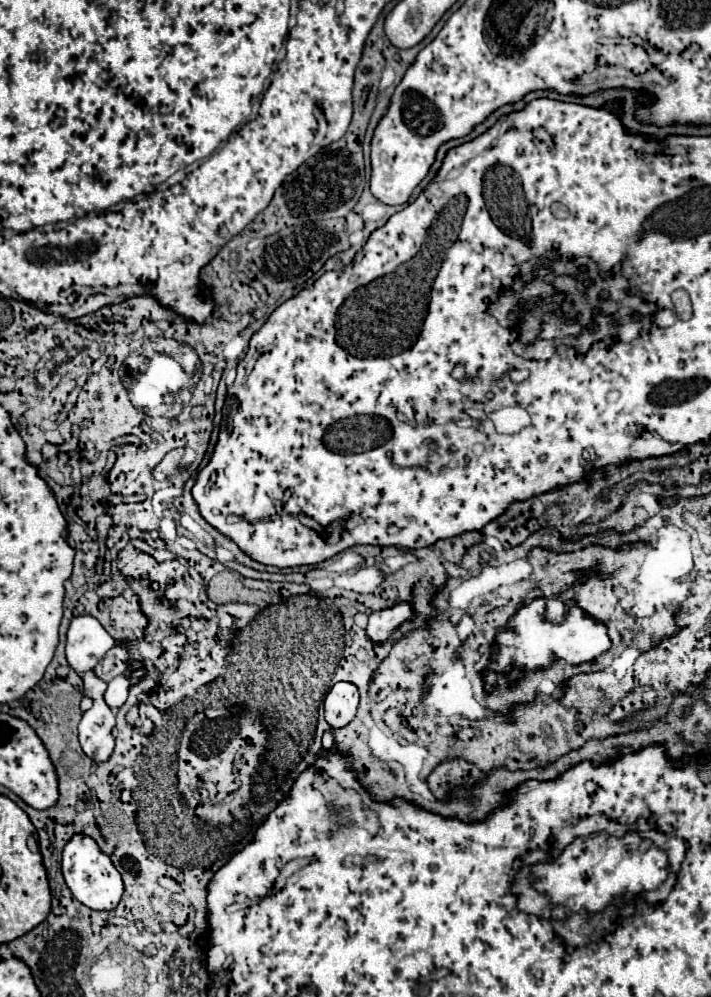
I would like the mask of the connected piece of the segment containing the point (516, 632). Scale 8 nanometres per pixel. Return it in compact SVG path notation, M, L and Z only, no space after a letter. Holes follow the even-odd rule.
M533 600L529 606L523 606L509 620L511 632L501 632L499 634L499 636L505 636L503 638L505 646L517 648L517 664L519 666L527 666L527 668L535 668L539 664L545 666L555 658L565 658L569 664L579 664L579 662L589 662L597 654L609 650L611 642L609 642L605 624L597 624L593 618L589 618L579 608L575 608L575 604L571 604L569 614L565 616L565 620L559 626L557 624L547 624L543 620L543 614L545 614L545 600ZM585 632L589 632L589 650L563 650L563 648L569 648L569 646L575 646L577 642L581 642Z

